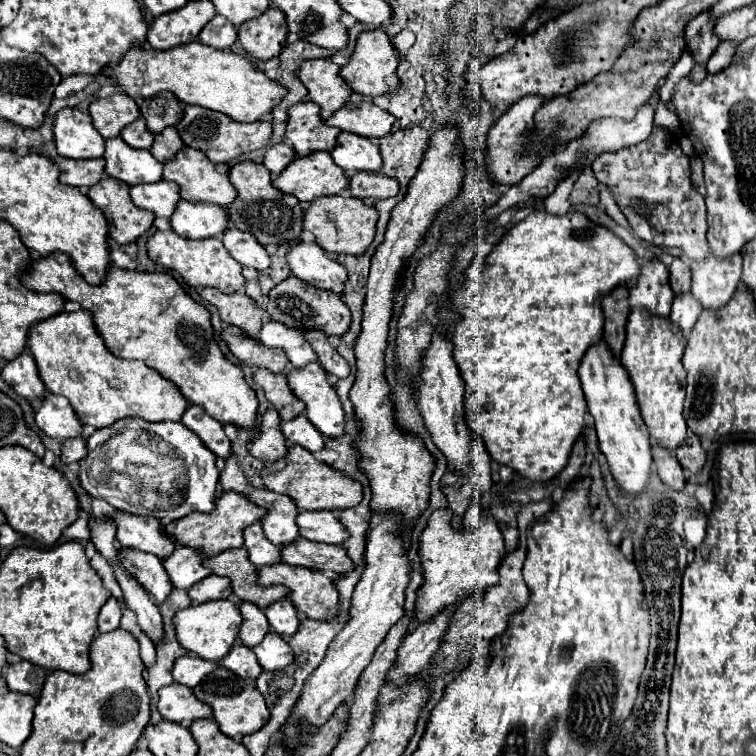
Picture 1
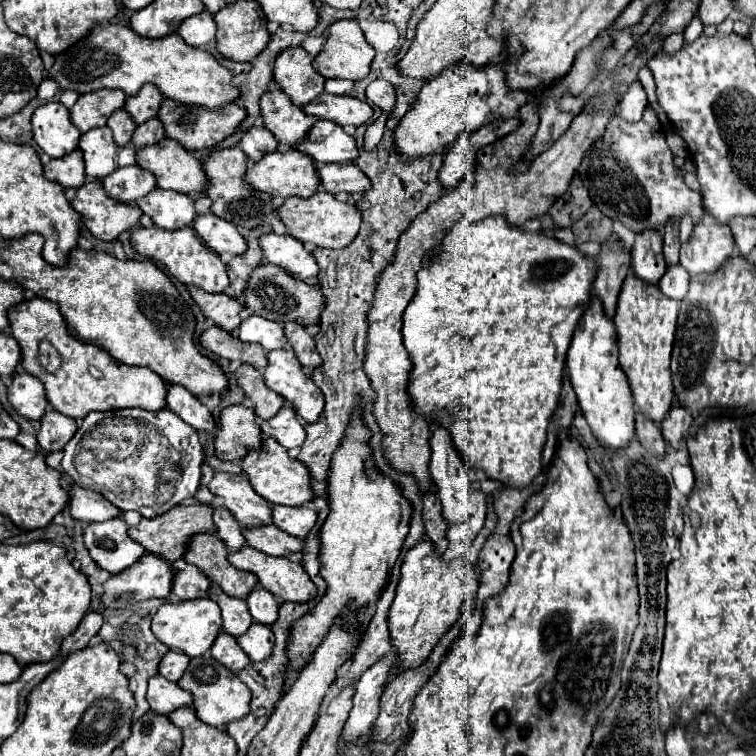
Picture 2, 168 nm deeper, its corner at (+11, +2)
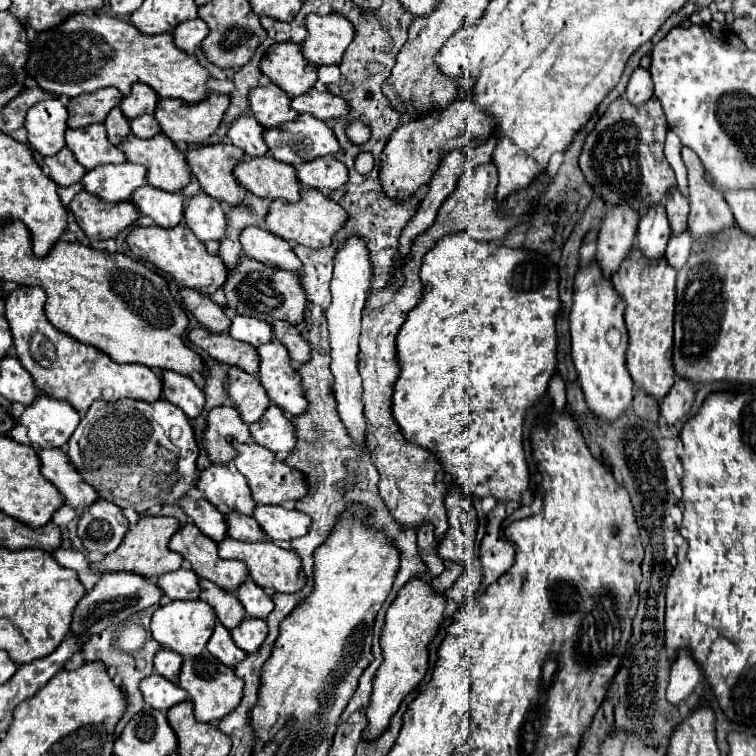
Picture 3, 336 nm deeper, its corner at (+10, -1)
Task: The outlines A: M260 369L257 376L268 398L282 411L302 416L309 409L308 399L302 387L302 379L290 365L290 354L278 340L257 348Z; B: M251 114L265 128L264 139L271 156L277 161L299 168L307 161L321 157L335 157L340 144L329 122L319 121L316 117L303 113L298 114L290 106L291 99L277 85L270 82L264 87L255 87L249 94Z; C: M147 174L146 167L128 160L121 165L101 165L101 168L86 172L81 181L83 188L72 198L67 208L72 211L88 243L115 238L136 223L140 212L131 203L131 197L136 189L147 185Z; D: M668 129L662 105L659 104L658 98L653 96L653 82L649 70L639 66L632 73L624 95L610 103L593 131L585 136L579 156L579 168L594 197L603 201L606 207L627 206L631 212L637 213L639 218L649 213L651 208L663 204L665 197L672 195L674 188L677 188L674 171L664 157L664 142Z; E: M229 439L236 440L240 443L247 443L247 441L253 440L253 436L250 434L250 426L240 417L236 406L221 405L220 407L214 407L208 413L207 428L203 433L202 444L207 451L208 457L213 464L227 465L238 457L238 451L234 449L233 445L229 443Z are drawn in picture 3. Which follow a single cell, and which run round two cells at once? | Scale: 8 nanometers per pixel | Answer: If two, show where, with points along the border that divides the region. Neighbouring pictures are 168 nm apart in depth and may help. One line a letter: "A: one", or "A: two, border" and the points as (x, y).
A: one
B: two, border (299, 114), (295, 119), (281, 126), (265, 129)
C: two, border (83, 189), (108, 202), (130, 201)
D: two, border (623, 96), (635, 105), (642, 104), (653, 96)
E: one

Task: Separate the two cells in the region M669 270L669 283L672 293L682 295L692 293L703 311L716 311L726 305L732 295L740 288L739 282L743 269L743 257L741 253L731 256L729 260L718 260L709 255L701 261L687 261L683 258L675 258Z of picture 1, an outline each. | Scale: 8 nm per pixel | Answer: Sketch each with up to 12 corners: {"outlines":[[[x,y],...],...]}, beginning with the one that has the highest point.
{"outlines":[[[741,253],[691,261],[691,293],[703,311],[740,288]],[[676,257],[669,270],[672,293],[691,293],[690,261]]]}

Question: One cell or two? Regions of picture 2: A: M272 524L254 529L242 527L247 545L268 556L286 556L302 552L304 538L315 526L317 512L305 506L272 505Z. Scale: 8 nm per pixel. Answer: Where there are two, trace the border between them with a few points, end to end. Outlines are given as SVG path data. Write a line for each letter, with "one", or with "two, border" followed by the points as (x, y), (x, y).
A: two, border (272, 523), (290, 535), (303, 539)

